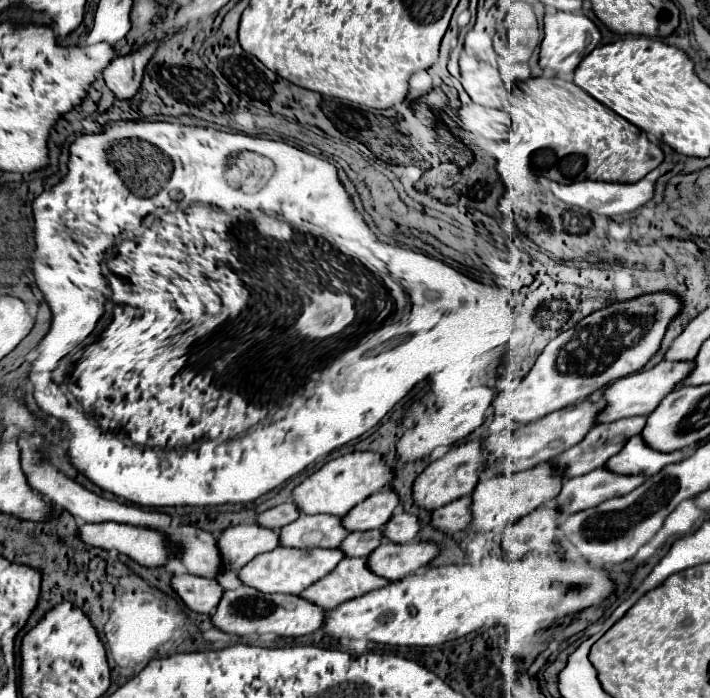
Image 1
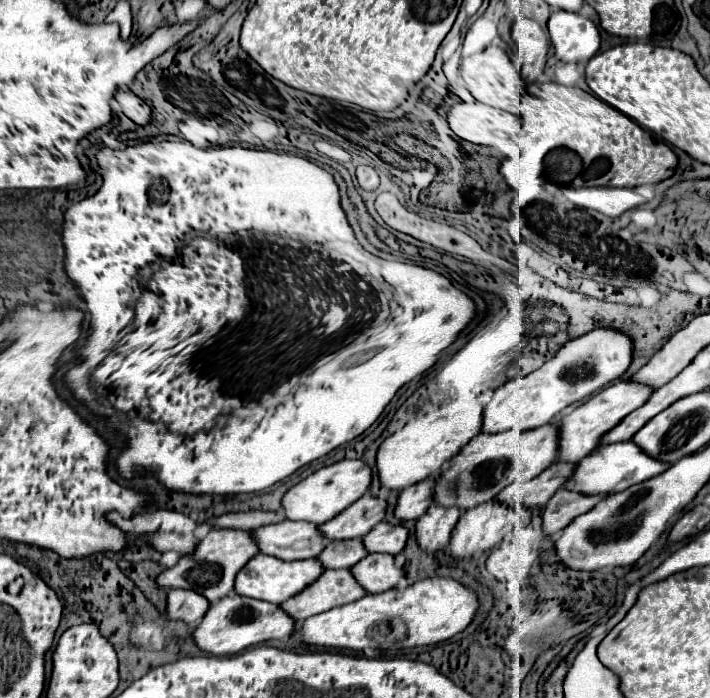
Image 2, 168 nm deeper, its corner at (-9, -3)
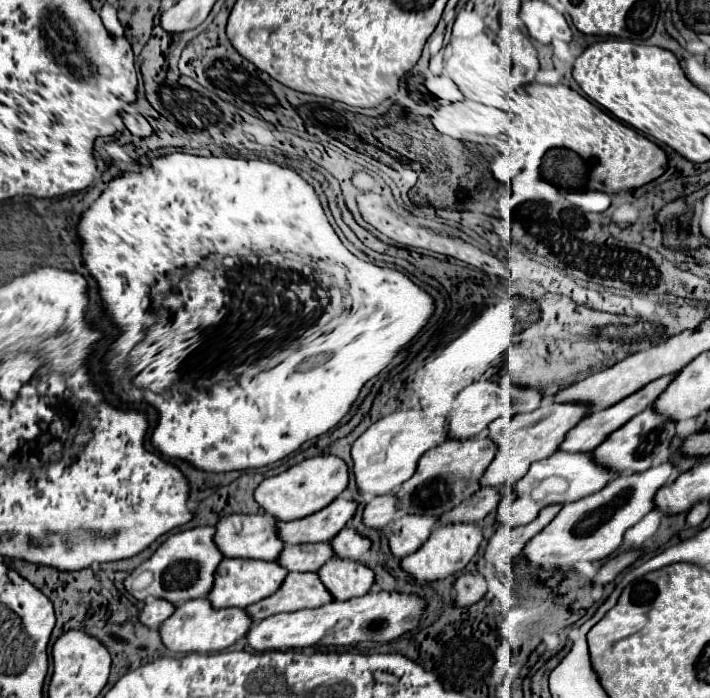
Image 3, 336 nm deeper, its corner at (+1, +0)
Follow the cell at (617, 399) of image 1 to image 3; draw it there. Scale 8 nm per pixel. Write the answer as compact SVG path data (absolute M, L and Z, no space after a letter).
M543 403L539 409L511 419L495 419L487 427L487 437L497 443L497 455L481 477L481 487L499 487L519 481L531 463L541 461L553 455L559 449L559 443L565 439L567 431L585 417L585 409L577 403Z

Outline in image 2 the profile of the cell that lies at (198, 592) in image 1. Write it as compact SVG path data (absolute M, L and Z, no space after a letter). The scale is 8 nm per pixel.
M171 588L167 592L167 618L183 620L187 624L201 620L207 614L209 602L207 598L199 596L199 592L187 592Z

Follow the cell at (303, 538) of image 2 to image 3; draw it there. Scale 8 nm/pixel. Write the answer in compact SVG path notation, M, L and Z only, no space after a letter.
M225 515L215 525L215 541L225 557L275 561L283 549L269 515Z

